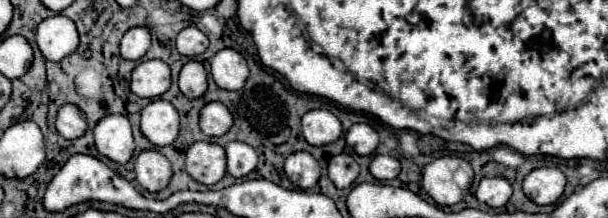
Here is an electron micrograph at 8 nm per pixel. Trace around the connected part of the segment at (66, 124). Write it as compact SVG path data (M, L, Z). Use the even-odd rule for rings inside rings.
M63 105L57 113L55 127L65 139L79 139L87 131L87 121L77 105Z

